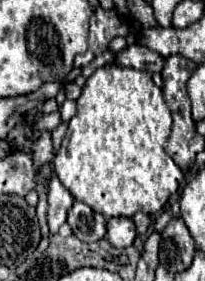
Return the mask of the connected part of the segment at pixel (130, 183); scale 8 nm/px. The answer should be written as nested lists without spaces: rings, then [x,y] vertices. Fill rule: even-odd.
[[[108,63],[86,79],[76,105],[78,113],[70,119],[62,147],[52,161],[54,173],[62,185],[76,201],[86,203],[106,219],[132,217],[138,211],[146,215],[158,213],[170,195],[178,191],[184,173],[164,151],[172,127],[172,115],[166,107],[162,89],[154,85],[152,75],[132,67],[118,67]]]

